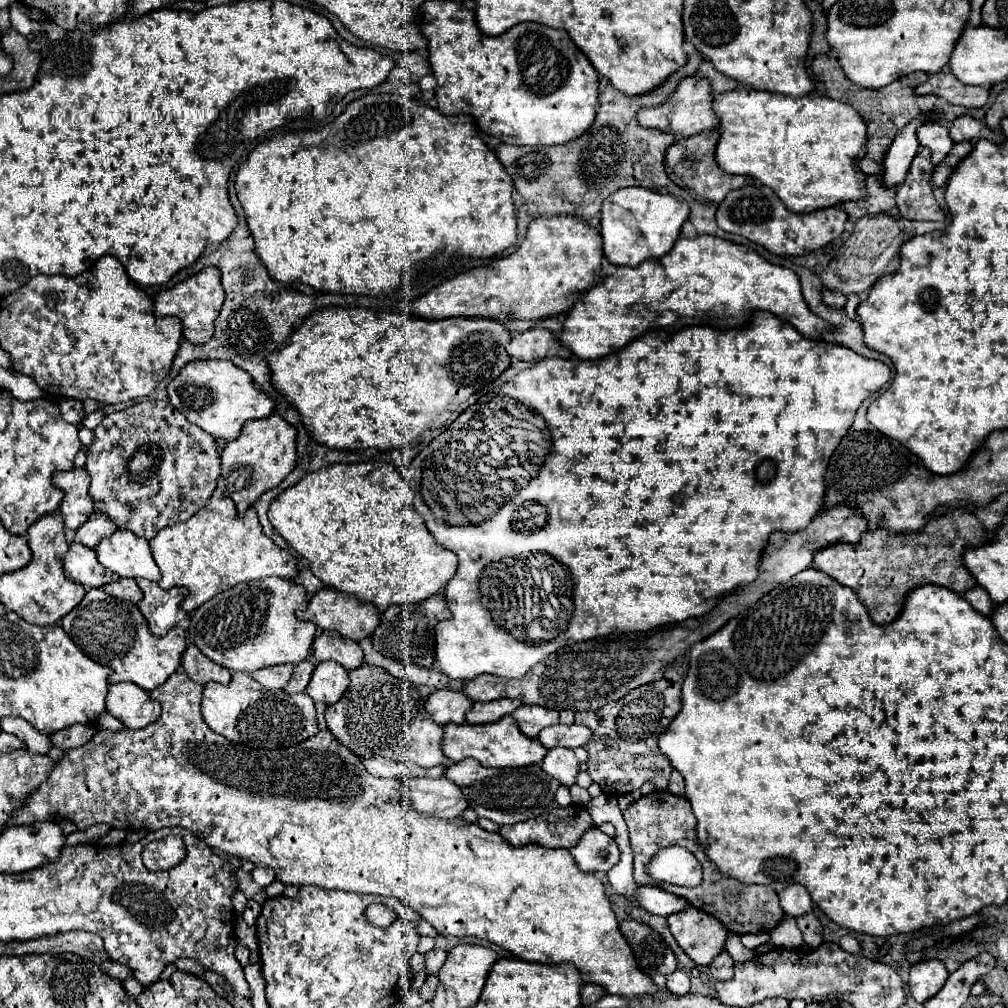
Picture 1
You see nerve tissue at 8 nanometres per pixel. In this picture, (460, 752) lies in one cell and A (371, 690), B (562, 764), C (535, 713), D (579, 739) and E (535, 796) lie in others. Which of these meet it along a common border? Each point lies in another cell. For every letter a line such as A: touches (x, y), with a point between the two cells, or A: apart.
A: touches (441, 745)
B: touches (544, 757)
C: touches (520, 730)
D: touches (542, 744)
E: touches (493, 767)

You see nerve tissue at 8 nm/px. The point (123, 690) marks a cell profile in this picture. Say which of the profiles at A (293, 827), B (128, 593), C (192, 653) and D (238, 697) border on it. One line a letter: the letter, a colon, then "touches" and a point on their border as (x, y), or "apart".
A: touches (154, 720)
B: apart
C: apart
D: apart

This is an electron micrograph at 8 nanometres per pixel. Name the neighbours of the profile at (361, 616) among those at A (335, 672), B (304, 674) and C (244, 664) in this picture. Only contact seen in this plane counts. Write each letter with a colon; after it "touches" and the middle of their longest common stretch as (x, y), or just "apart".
A: apart
B: apart
C: touches (306, 620)

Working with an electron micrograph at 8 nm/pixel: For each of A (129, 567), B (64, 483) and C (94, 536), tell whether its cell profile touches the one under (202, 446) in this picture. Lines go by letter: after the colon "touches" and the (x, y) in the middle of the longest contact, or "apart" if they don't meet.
A: touches (135, 533)
B: touches (88, 488)
C: touches (108, 517)

